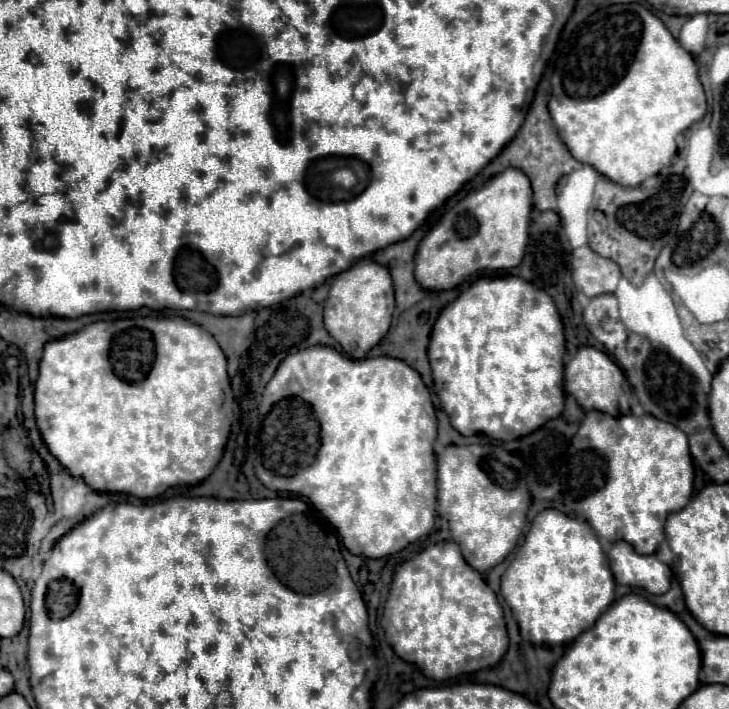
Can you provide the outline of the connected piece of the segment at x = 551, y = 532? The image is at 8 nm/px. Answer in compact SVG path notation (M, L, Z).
M543 509L535 515L523 545L501 577L501 595L511 607L525 641L535 645L571 643L577 635L587 631L587 627L591 627L599 619L599 615L609 609L615 599L615 579L611 575L611 565L607 567L607 553L603 552L595 531L587 521L577 521L557 509Z

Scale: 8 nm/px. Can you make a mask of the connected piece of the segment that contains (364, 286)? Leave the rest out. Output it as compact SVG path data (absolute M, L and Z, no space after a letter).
M361 259L347 271L333 277L325 301L325 329L353 359L363 359L389 331L395 299L389 269L373 259Z

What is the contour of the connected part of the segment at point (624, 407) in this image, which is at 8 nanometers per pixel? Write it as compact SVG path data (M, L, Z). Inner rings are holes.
M581 347L577 355L565 367L565 391L571 393L577 403L589 411L603 411L613 417L629 413L629 385L623 371L611 361L611 357L595 347Z

